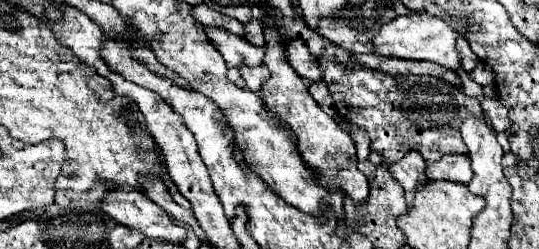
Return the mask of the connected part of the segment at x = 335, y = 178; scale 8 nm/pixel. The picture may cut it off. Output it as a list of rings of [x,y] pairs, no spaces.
[[[265,25],[265,29],[267,53],[263,57],[263,63],[271,71],[271,77],[263,83],[261,93],[267,109],[293,131],[299,145],[299,155],[315,175],[317,185],[325,187],[329,193],[339,191],[353,203],[365,203],[369,199],[369,185],[365,175],[357,169],[353,139],[327,113],[323,113],[323,109],[307,93],[307,83],[291,71],[291,65],[287,63],[287,59],[283,59],[283,51],[279,51],[279,39],[283,39],[279,31],[269,25]]]

